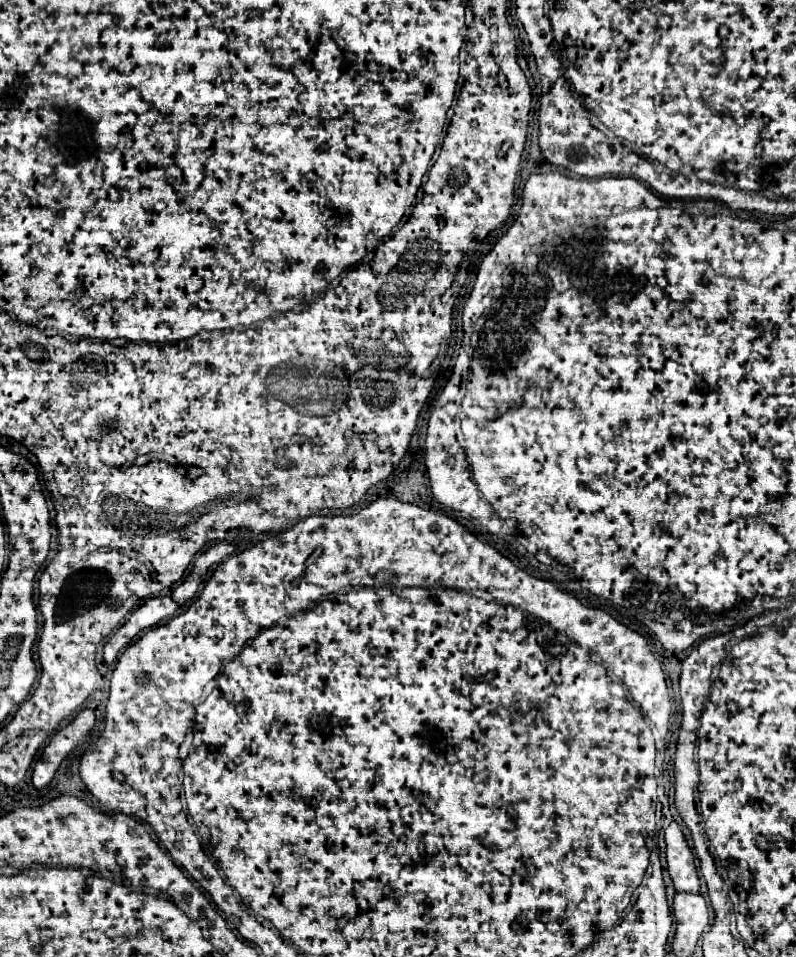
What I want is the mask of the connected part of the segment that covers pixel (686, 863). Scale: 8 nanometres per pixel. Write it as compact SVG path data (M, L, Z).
M673 821L665 831L667 843L667 871L677 893L697 893L699 877L695 869L695 857L687 845L681 827Z

